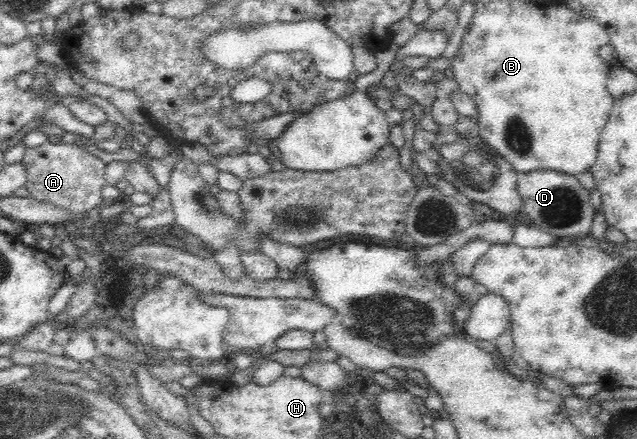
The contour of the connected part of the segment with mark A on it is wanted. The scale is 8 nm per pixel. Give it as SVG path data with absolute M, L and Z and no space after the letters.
M46 141L38 147L28 148L21 162L27 173L25 187L36 201L54 204L74 214L86 214L105 203L102 197L102 188L107 185L105 163L86 149L63 141L56 145Z

